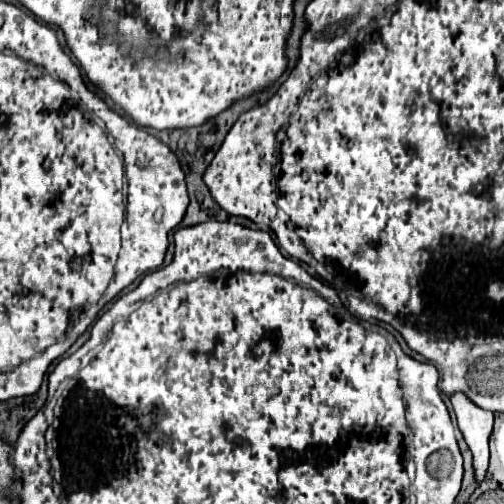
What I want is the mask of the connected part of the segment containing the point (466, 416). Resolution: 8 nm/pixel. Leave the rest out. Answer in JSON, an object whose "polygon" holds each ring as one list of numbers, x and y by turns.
{"polygon":[[463,393,451,397,459,429,463,439,473,455,473,473,475,481,481,483,489,467,489,435,493,429,493,413,471,403]]}

